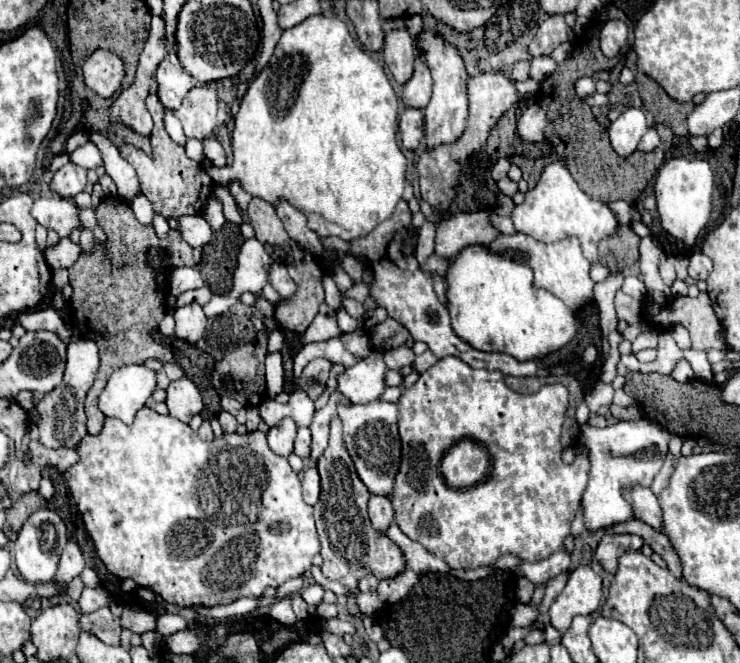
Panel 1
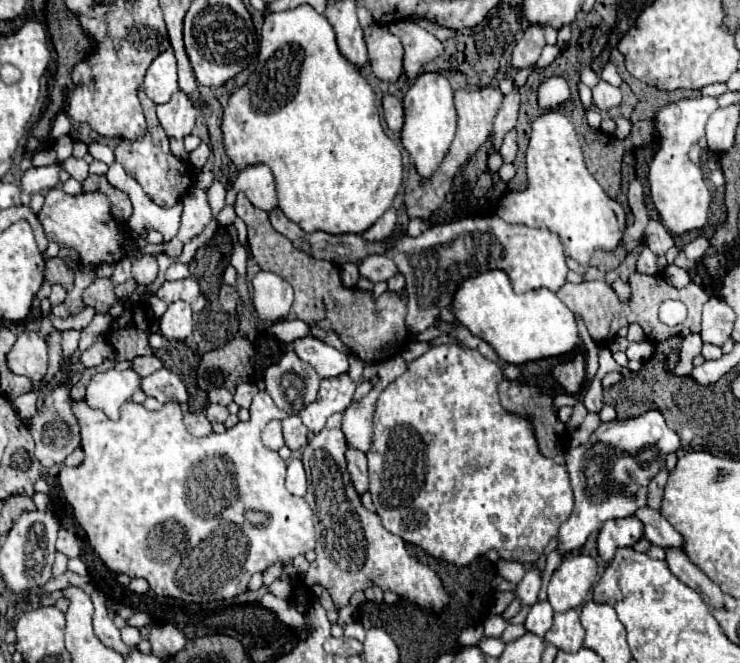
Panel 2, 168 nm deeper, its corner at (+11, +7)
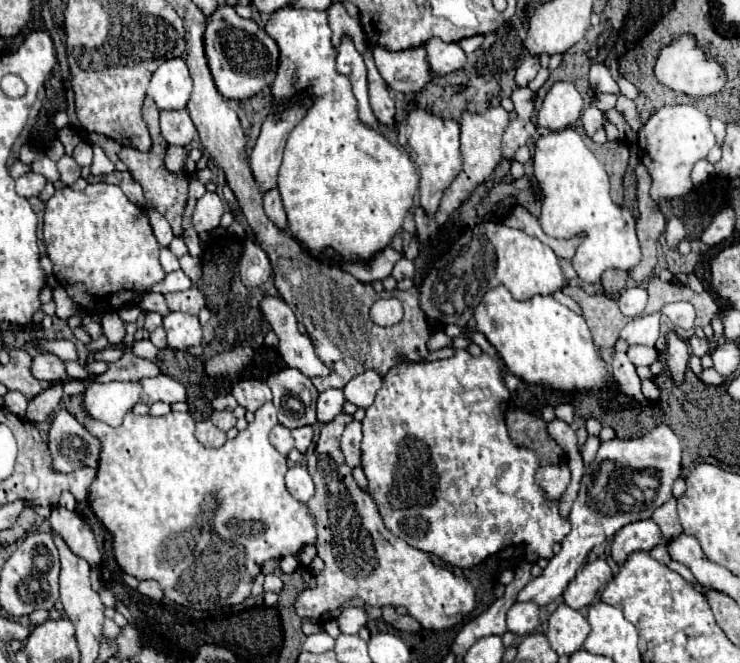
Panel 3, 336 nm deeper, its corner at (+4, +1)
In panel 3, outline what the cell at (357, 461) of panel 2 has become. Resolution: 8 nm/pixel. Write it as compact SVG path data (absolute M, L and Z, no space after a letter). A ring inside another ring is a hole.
M352 421L350 425L346 425L340 439L340 447L350 469L360 467L360 441L362 441L362 425L358 421Z

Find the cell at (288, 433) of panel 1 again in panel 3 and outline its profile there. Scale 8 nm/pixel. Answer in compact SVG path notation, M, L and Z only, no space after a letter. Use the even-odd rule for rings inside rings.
M276 425L270 433L270 443L282 453L282 455L288 455L290 449L294 447L294 439L290 435L290 429L286 429L284 425Z

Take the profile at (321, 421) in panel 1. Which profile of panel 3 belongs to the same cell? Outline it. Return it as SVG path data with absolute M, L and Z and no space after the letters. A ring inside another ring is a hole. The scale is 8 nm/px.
M328 389L324 393L320 393L318 397L318 421L330 423L336 415L340 415L344 411L344 391L342 389Z

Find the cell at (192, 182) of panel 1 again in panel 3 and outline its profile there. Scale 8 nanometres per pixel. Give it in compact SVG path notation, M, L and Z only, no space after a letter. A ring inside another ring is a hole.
M146 97L142 111L144 111L144 121L146 121L152 138L152 149L148 153L142 153L142 151L132 149L130 146L123 146L119 157L122 159L122 163L128 167L132 177L142 186L144 197L146 197L146 207L152 207L152 209L160 211L168 219L168 223L172 225L174 235L180 237L182 235L182 213L184 213L184 205L186 205L186 197L188 197L188 177L184 173L170 173L164 167L164 157L166 157L166 151L168 151L168 143L160 135L160 111L152 97Z

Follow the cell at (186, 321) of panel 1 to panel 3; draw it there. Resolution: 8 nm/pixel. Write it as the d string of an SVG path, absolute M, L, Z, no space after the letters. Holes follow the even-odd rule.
M182 311L170 313L164 317L164 329L168 333L168 347L172 349L188 349L192 345L200 345L202 325L196 315Z

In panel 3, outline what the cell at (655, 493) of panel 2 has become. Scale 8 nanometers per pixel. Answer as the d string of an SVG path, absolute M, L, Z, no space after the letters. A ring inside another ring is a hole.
M670 497L668 503L660 505L660 507L654 511L652 521L660 527L664 541L680 535L680 533L682 533L682 527L680 527L678 513L676 513L676 497Z

